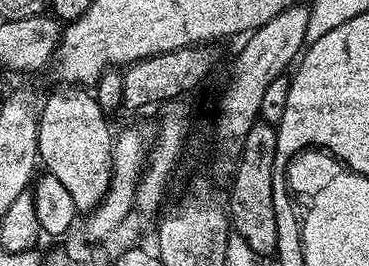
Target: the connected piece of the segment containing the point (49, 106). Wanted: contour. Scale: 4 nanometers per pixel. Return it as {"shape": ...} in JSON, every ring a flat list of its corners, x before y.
{"shape":[[58,87,50,98,43,100,38,114,38,155,45,172,64,183,72,203,80,211,95,209,108,195,112,183,112,155,114,154,115,134,110,133,108,115,100,107,97,96,82,87]]}

